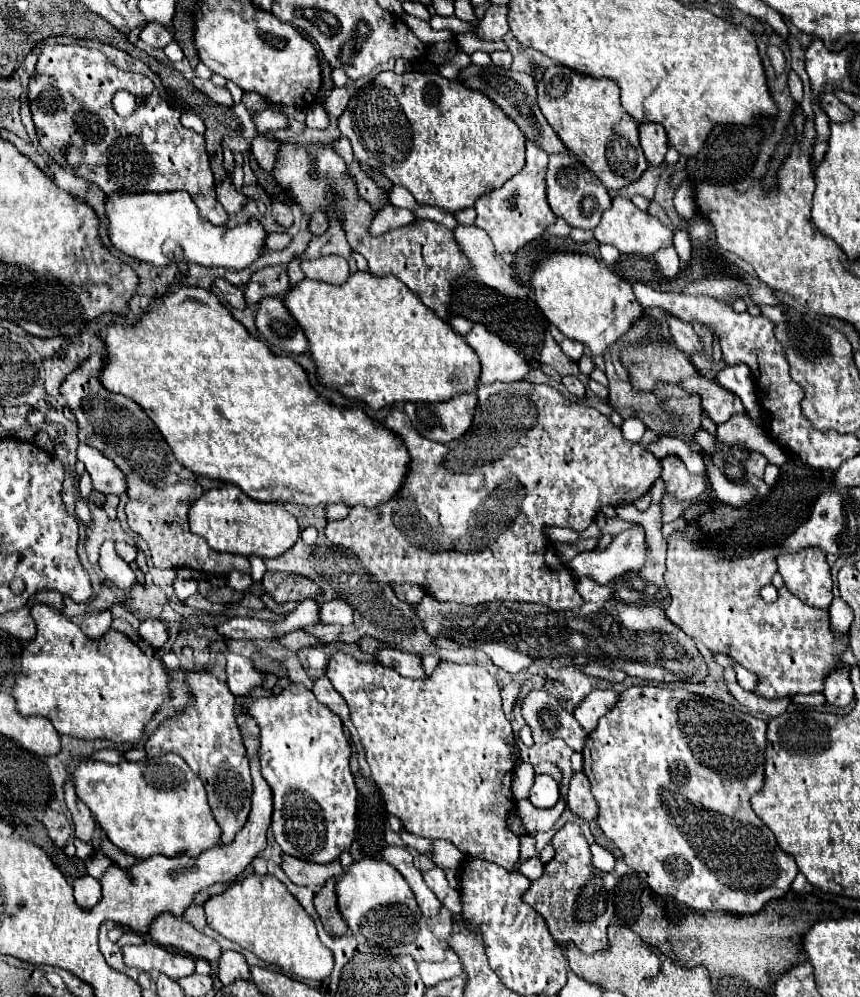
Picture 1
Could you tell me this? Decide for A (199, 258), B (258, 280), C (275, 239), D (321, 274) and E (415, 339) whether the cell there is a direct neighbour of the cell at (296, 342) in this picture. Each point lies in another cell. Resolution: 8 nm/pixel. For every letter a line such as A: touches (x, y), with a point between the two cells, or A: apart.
A: apart
B: touches (269, 295)
C: apart
D: apart
E: touches (297, 323)

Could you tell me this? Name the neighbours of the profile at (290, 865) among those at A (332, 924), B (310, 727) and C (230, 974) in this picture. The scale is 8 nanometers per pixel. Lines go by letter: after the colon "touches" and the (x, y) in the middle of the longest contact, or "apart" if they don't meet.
A: touches (327, 880)
B: touches (308, 860)
C: apart

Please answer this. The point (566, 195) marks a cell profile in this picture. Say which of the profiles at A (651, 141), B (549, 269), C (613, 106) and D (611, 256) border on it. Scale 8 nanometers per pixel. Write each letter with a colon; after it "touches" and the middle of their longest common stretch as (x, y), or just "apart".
A: apart
B: apart
C: touches (591, 171)
D: apart

